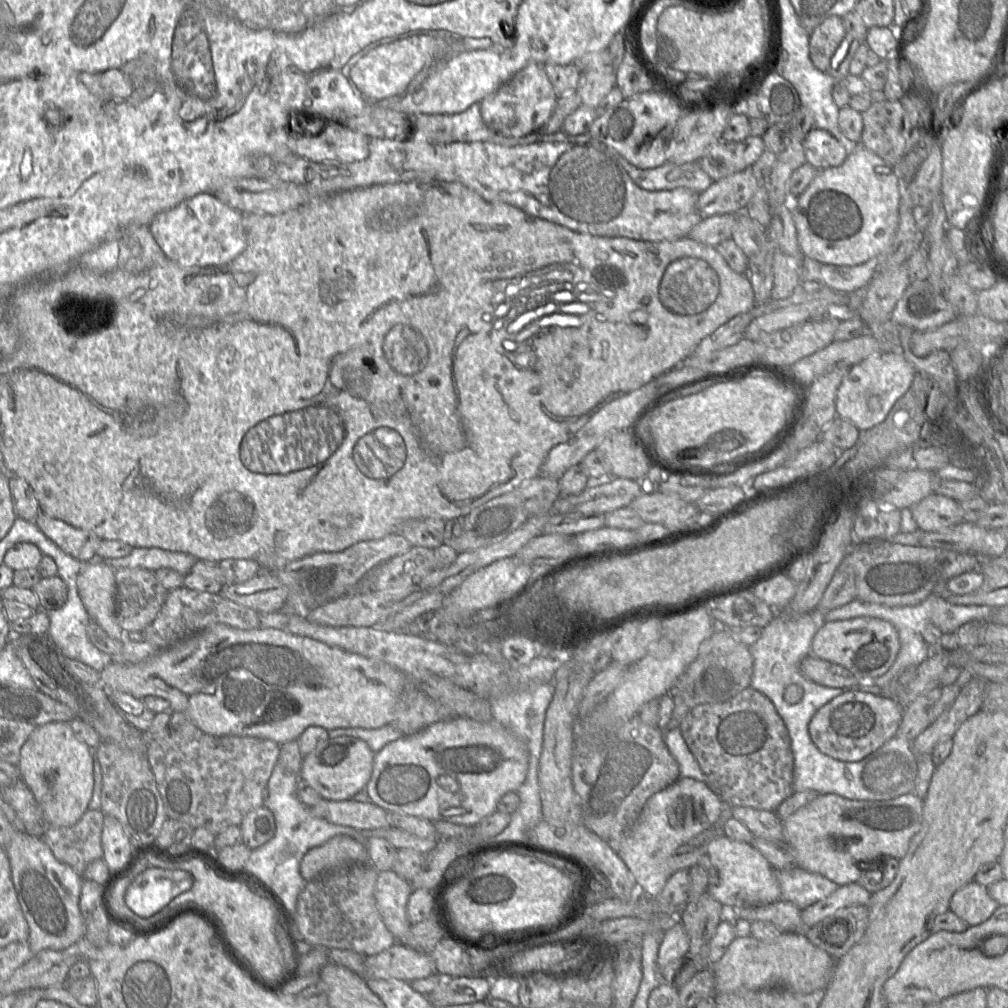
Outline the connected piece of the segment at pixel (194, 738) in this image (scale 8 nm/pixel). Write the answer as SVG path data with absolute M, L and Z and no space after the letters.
M173 711L169 727L159 737L148 737L147 759L168 818L193 828L204 827L217 835L229 826L240 826L244 817L260 808L267 797L267 784L280 754L280 745L251 736L212 736L195 726L183 712Z

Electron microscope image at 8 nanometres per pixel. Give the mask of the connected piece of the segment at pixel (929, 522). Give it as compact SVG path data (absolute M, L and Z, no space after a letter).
M931 493L911 508L919 530L937 532L962 522L959 502L953 498Z

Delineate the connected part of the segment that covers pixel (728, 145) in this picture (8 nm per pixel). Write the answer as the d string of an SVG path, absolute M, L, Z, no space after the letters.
M722 134L721 138L716 139L705 149L704 154L697 162L713 181L717 181L733 173L752 167L764 150L764 141L760 136L750 135L742 141L727 141L723 138Z

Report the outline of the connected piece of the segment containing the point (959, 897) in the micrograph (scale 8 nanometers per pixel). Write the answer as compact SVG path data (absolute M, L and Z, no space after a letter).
M973 880L952 896L949 911L969 926L975 926L989 919L998 906L989 896L987 888Z

